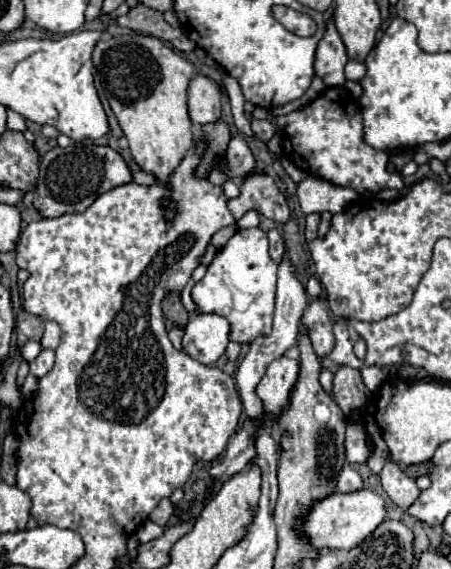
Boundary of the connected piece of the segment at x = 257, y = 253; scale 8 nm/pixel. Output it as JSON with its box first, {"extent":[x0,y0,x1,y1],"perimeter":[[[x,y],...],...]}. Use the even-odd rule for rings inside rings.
{"extent":[192,228,276,342],"perimeter":[[[260,228],[238,230],[214,256],[206,276],[196,282],[192,298],[200,312],[222,314],[232,330],[230,340],[252,342],[258,334],[270,334],[276,306],[276,270],[268,254],[268,236]]]}

